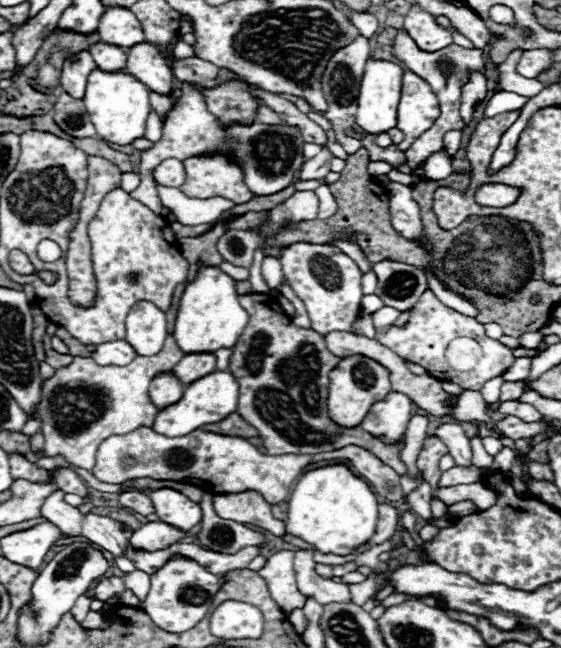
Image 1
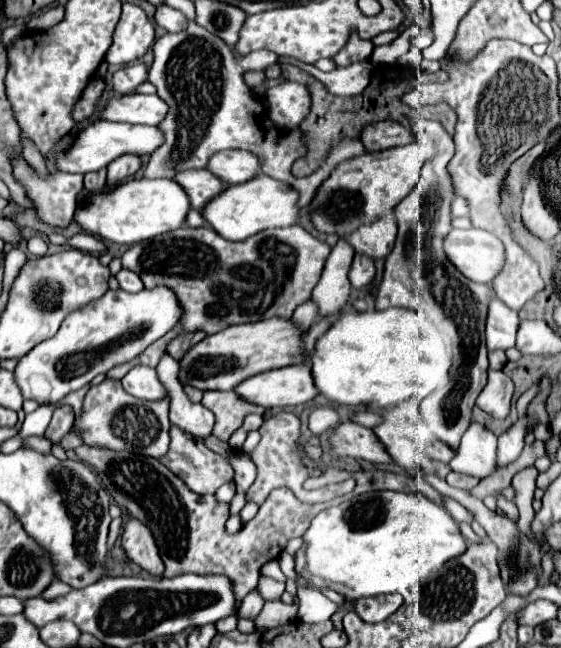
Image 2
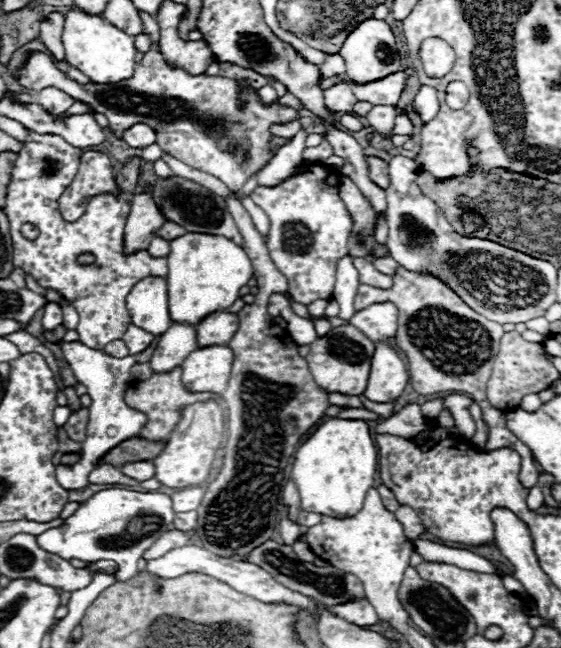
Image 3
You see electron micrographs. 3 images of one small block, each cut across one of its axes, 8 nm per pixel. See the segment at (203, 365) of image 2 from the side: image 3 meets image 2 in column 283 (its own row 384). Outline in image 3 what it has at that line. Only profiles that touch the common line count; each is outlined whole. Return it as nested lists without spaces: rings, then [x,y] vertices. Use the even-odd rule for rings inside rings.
[[[344,324],[344,326],[332,328],[326,336],[312,342],[310,354],[306,356],[306,360],[316,384],[320,384],[320,388],[324,388],[328,394],[340,392],[344,396],[362,396],[368,386],[374,348],[376,348],[374,342],[366,338],[356,326]]]

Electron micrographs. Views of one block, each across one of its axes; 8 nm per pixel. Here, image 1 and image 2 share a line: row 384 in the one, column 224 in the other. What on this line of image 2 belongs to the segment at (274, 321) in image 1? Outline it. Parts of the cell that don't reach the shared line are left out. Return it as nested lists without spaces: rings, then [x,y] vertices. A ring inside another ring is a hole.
[[[292,224],[288,228],[274,228],[258,232],[242,242],[230,242],[218,236],[212,228],[176,228],[158,238],[138,242],[122,254],[122,266],[134,270],[146,288],[166,284],[174,288],[182,302],[184,314],[180,324],[164,336],[158,344],[152,344],[142,356],[128,364],[112,368],[106,378],[124,378],[136,364],[156,366],[170,338],[182,332],[204,330],[206,334],[220,332],[232,324],[256,322],[270,316],[290,318],[294,310],[310,300],[314,286],[320,280],[324,262],[330,254],[330,246],[302,226]]]

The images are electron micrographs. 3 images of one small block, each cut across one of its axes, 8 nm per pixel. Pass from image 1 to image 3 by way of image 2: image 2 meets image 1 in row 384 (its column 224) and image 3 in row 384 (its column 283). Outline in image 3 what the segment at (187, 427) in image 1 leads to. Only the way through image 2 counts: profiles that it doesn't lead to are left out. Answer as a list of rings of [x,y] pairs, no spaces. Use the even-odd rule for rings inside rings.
[[[228,346],[198,348],[182,364],[182,384],[194,392],[222,394],[230,378],[232,358]]]

